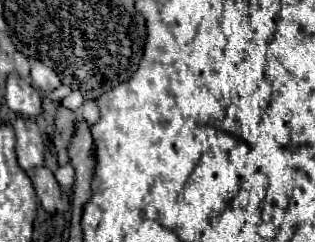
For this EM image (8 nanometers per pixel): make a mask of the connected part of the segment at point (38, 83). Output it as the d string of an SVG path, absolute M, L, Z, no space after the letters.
M36 61L34 65L32 65L32 85L36 87L36 89L40 89L40 91L44 91L44 93L48 93L48 91L54 91L56 87L60 87L60 79L58 79L58 75L50 69L50 67L46 67L44 63L40 63L40 61Z

